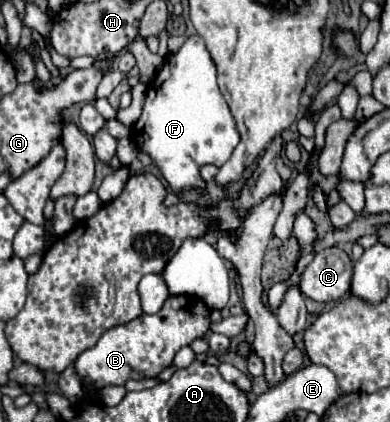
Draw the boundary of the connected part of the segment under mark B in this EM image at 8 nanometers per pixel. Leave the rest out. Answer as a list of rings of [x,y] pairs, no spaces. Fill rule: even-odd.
[[[171,296],[157,314],[141,314],[133,322],[113,326],[99,342],[85,350],[75,360],[75,368],[83,382],[91,382],[97,388],[117,384],[123,386],[129,378],[153,378],[165,370],[179,348],[189,346],[195,338],[203,338],[209,330],[209,308],[197,296]]]

